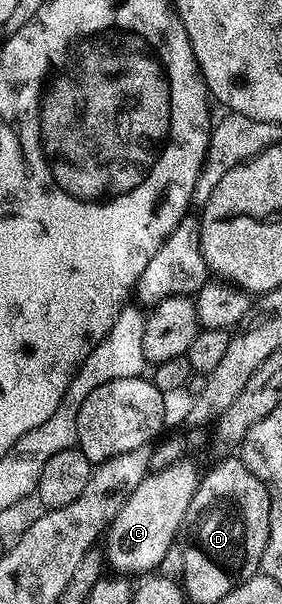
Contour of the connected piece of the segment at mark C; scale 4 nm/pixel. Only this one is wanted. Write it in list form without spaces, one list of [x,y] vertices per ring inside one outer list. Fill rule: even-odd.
[[[183,459],[172,467],[147,473],[140,487],[136,487],[136,491],[128,495],[124,507],[120,507],[116,519],[104,534],[105,560],[110,569],[118,572],[115,574],[149,574],[157,570],[160,559],[164,559],[164,551],[175,548],[184,511],[188,511],[188,503],[192,503],[192,495],[196,495],[200,480],[200,473],[188,462]]]

